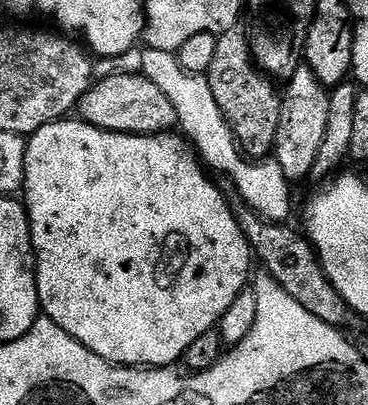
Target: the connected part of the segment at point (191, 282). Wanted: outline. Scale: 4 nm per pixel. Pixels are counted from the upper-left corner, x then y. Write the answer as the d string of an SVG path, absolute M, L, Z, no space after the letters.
M67 118L58 120L55 124L44 126L40 130L36 130L34 135L26 140L26 175L24 177L24 203L26 212L30 215L30 241L34 244L36 253L36 271L38 274L38 303L41 311L52 322L56 322L56 326L60 326L68 334L72 334L72 338L76 338L76 342L80 342L88 350L92 350L92 354L96 354L100 358L104 358L109 364L117 364L119 368L169 368L177 365L181 361L182 355L188 350L188 346L192 346L192 342L196 342L196 338L200 338L200 334L215 331L216 325L222 319L222 315L228 310L228 306L232 306L232 302L236 302L236 298L247 287L250 276L250 260L252 264L252 249L250 243L246 240L244 230L238 225L237 215L226 200L222 197L222 192L209 180L207 169L204 167L201 159L196 155L193 147L181 135L163 134L161 136L129 136L128 134L120 134L119 132L105 132L99 128L93 128L91 124L86 124L80 118Z

